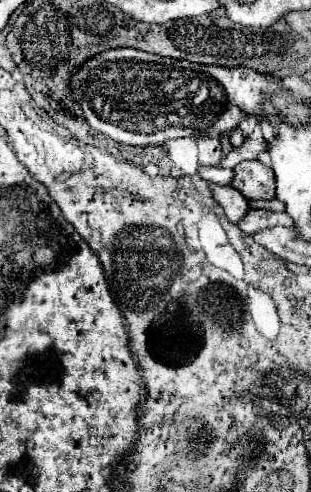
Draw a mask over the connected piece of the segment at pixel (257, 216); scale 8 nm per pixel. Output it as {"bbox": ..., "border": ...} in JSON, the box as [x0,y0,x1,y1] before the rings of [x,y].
{"bbox":[238,209,292,233],"border":[[[250,209],[238,223],[238,229],[244,233],[254,233],[266,227],[274,227],[274,225],[286,225],[292,227],[290,217],[286,213],[276,213],[276,211],[258,211],[258,209]]]}

